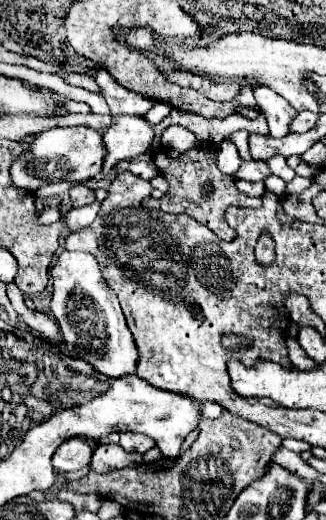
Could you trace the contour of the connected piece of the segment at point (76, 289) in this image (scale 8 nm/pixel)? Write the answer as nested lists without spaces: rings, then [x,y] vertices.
[[[62,251],[52,267],[52,315],[60,323],[64,341],[74,345],[78,357],[90,361],[96,371],[108,377],[122,377],[136,371],[136,345],[128,331],[118,297],[102,277],[94,255],[84,251]]]

